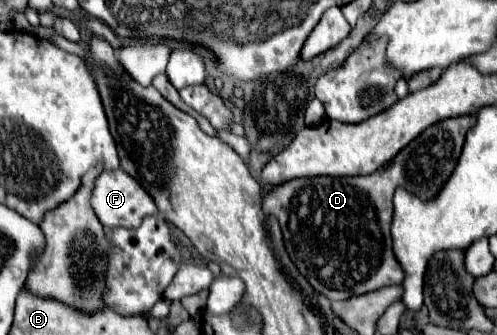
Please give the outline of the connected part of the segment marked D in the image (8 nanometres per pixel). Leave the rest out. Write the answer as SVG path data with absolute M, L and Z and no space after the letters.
M467 114L435 122L409 142L389 164L369 176L303 178L267 192L263 198L263 212L279 220L287 254L319 294L329 300L347 300L349 296L403 282L403 270L391 250L389 234L393 192L397 186L403 186L421 198L435 196L451 176L465 134L475 120L475 114Z

